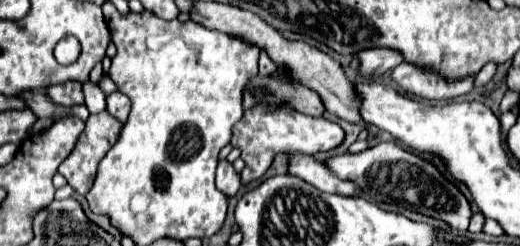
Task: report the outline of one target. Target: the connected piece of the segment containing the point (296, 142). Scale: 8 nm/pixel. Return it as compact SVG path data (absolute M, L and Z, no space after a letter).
M250 107L244 111L242 119L232 129L230 145L238 147L242 151L242 159L246 163L244 171L240 173L242 185L248 185L250 181L262 177L266 169L272 165L274 157L278 153L306 153L314 155L318 151L330 151L336 145L340 145L344 139L344 131L340 125L330 123L326 119L316 119L310 115L304 115L300 111L292 111L292 107Z

